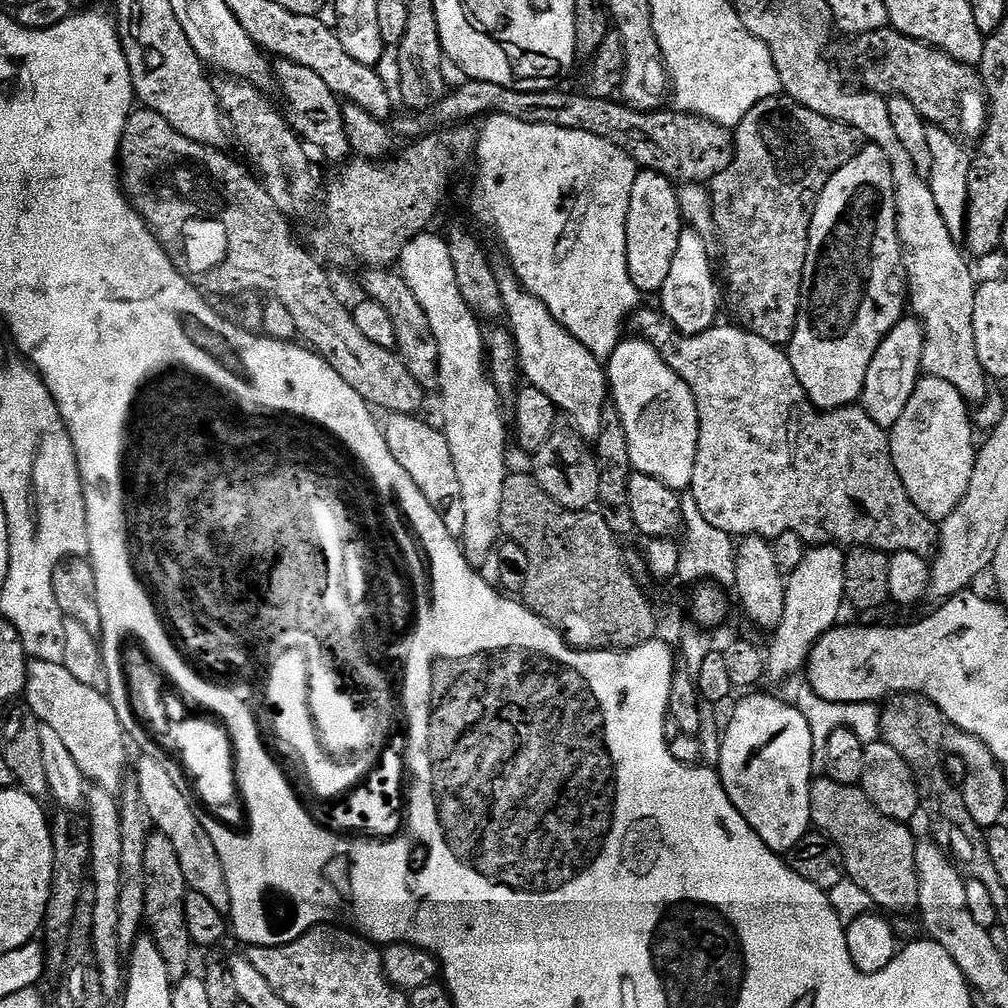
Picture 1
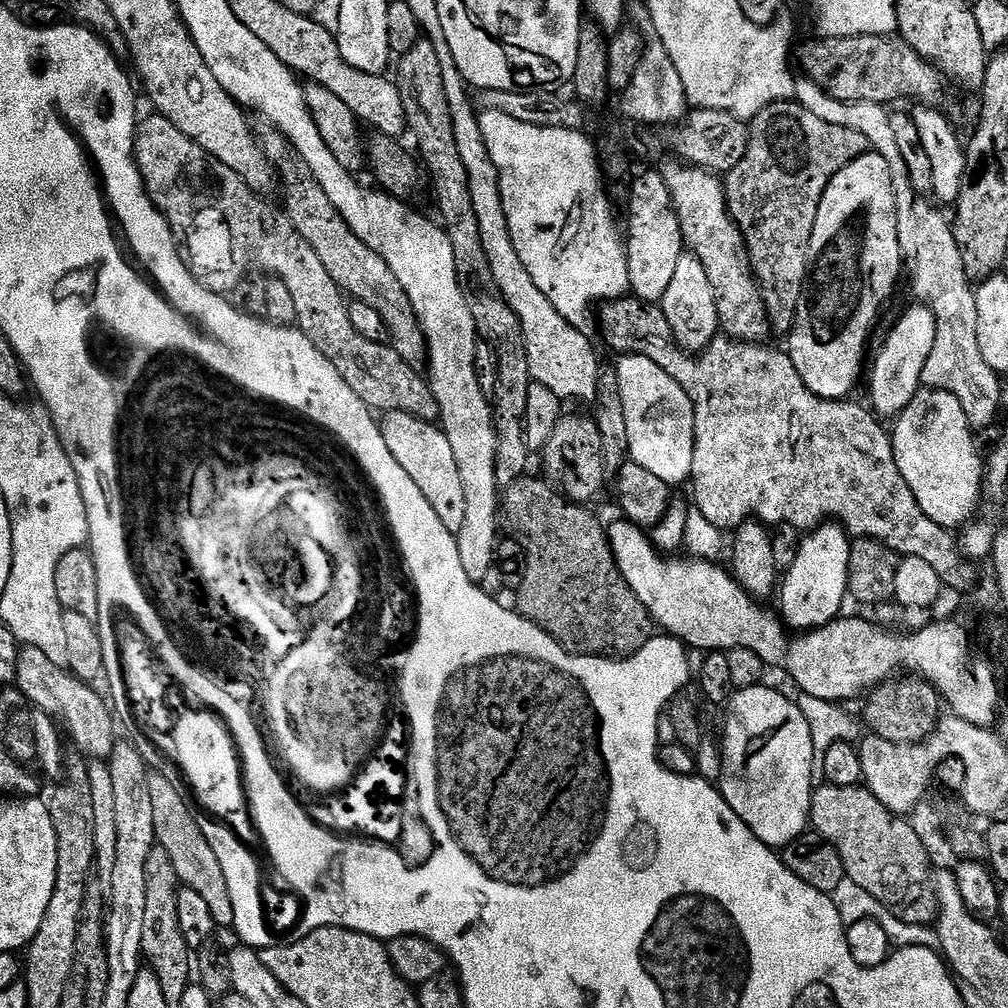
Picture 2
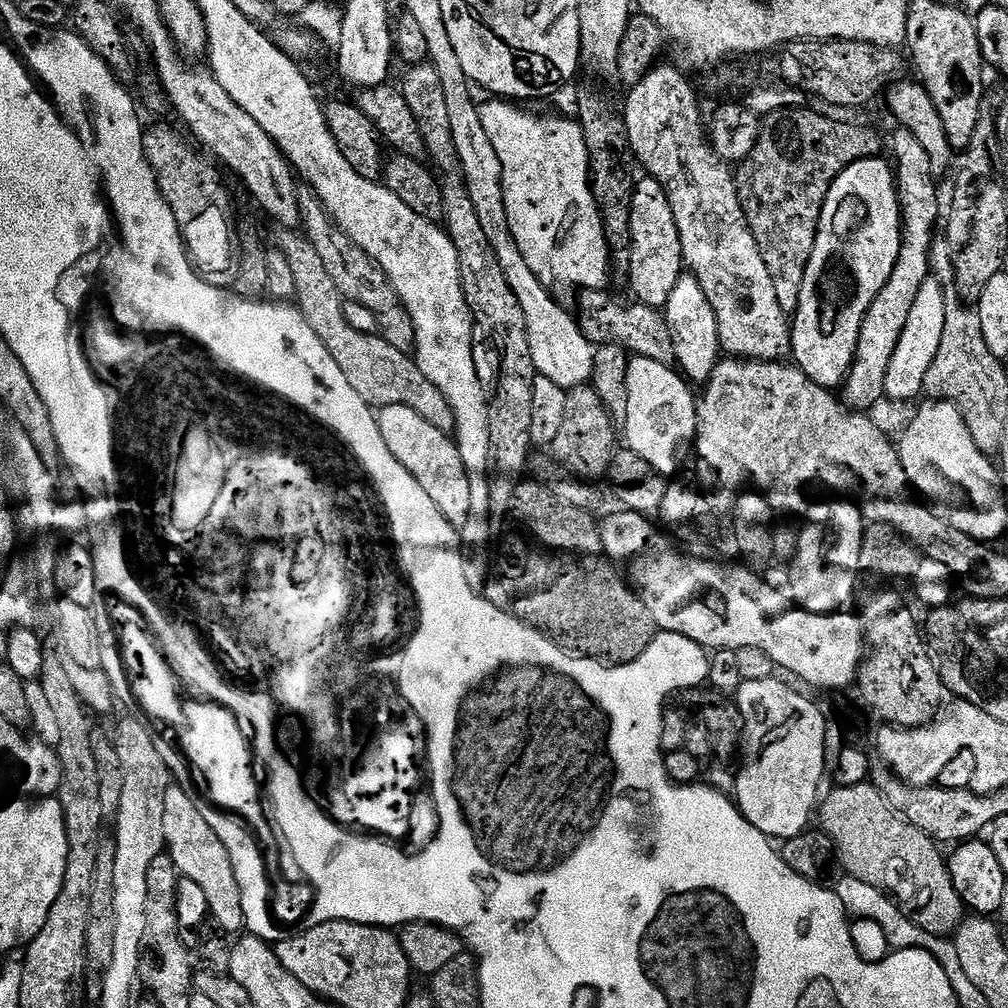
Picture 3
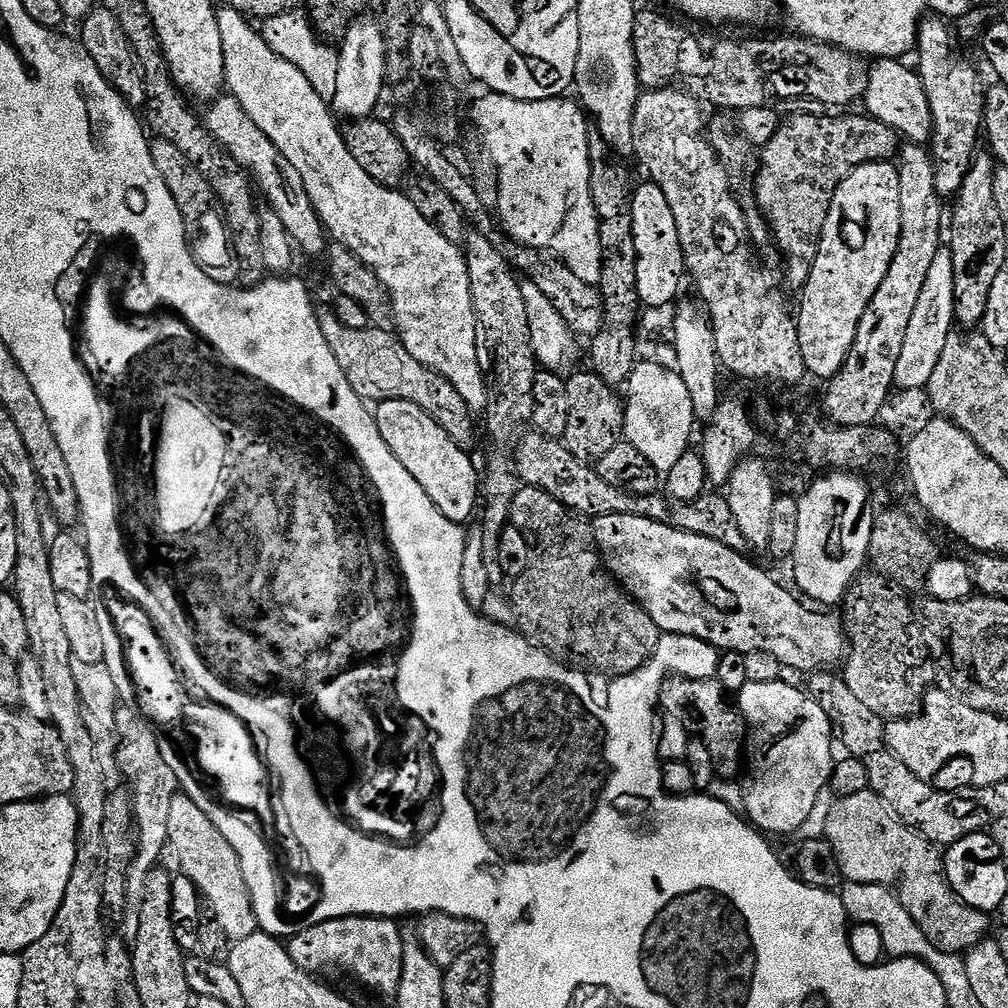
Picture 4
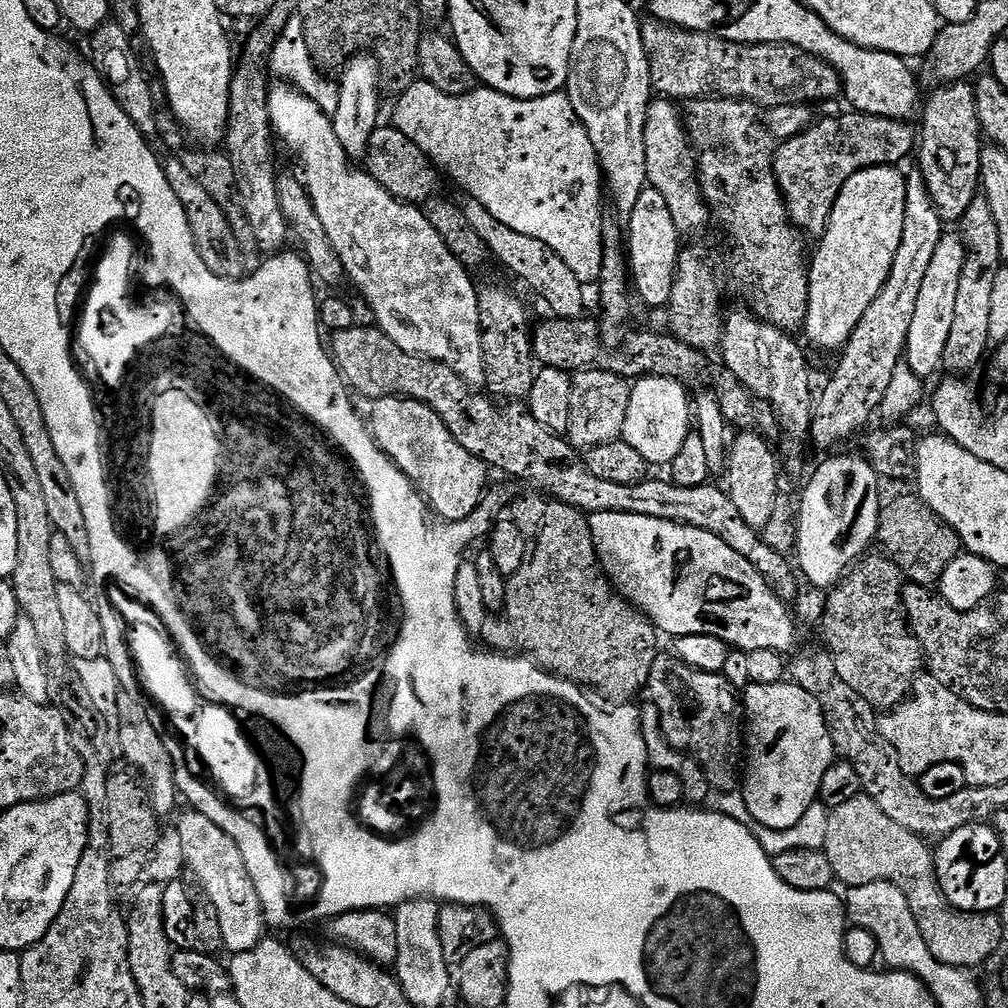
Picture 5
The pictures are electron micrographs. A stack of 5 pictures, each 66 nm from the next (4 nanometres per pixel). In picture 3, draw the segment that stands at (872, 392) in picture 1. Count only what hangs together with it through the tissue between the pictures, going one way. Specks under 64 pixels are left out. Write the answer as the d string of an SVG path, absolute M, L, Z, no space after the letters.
M930 278L922 286L922 290L918 290L918 299L910 310L906 330L902 330L898 350L894 350L894 358L890 358L890 370L886 374L884 387L884 395L889 401L912 400L923 393L926 374L930 371L930 366L934 366L938 346L942 346L942 330L946 326L944 289L945 285L941 281Z

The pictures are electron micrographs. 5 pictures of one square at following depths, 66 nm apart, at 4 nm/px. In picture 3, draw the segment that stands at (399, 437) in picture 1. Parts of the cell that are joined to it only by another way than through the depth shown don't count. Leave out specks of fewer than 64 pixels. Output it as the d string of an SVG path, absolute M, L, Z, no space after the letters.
M386 406L379 409L380 433L394 458L430 494L430 502L442 510L442 514L458 530L470 518L470 482L462 466L462 458L456 449L455 439L449 433L438 430L422 414L410 410L410 406Z

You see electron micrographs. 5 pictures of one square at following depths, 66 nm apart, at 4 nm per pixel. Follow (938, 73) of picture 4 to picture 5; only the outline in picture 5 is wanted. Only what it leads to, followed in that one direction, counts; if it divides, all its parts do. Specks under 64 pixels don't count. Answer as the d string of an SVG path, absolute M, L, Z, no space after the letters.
M968 82L945 84L931 95L922 108L924 125L918 128L918 171L926 182L930 198L934 198L934 206L941 220L959 222L964 219L966 210L970 210L970 202L977 200L982 188L982 133L978 122L978 106L974 106L974 87Z

